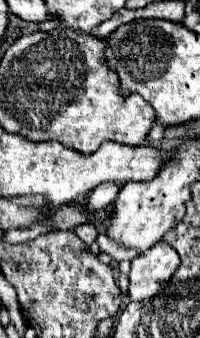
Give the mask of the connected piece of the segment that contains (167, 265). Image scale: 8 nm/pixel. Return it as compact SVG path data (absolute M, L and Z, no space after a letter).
M157 242L157 246L149 250L149 254L137 256L132 260L129 274L129 298L137 302L137 300L155 296L161 290L161 286L173 276L177 266L179 266L179 254L175 252L175 248L171 248L167 242Z

